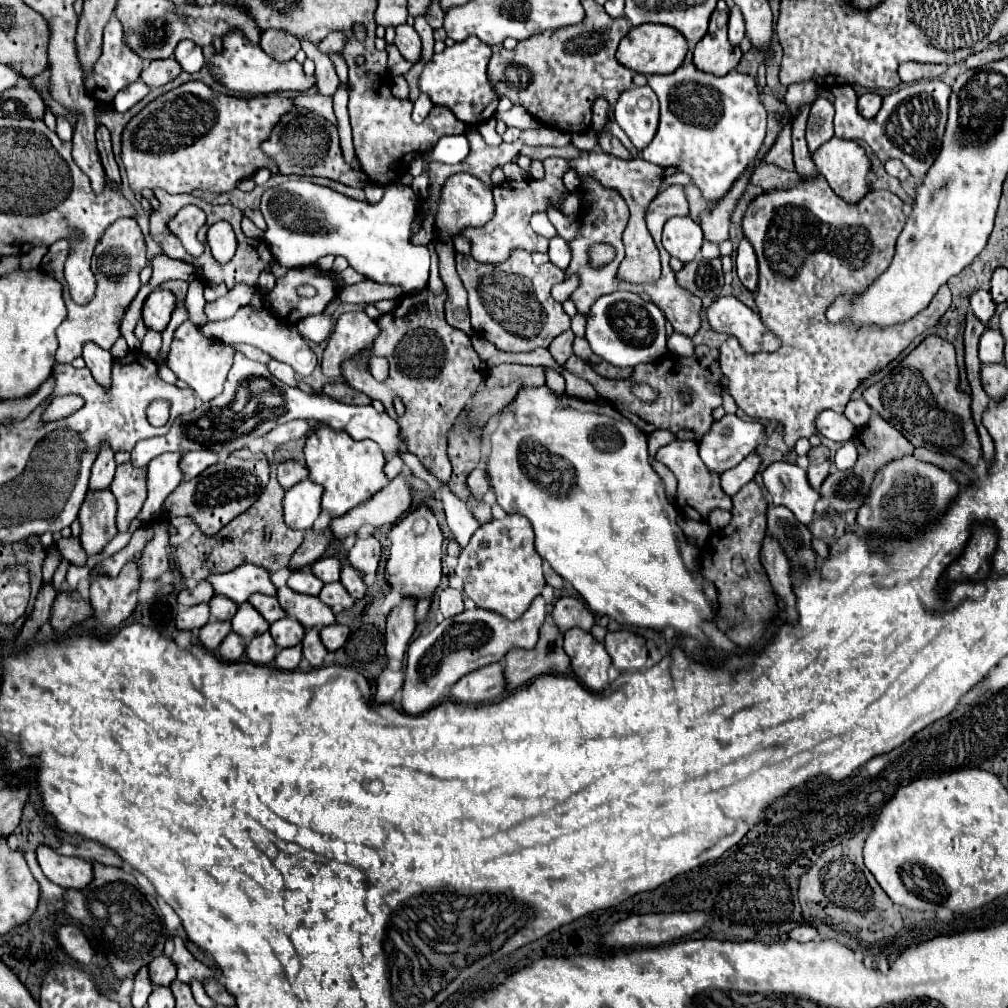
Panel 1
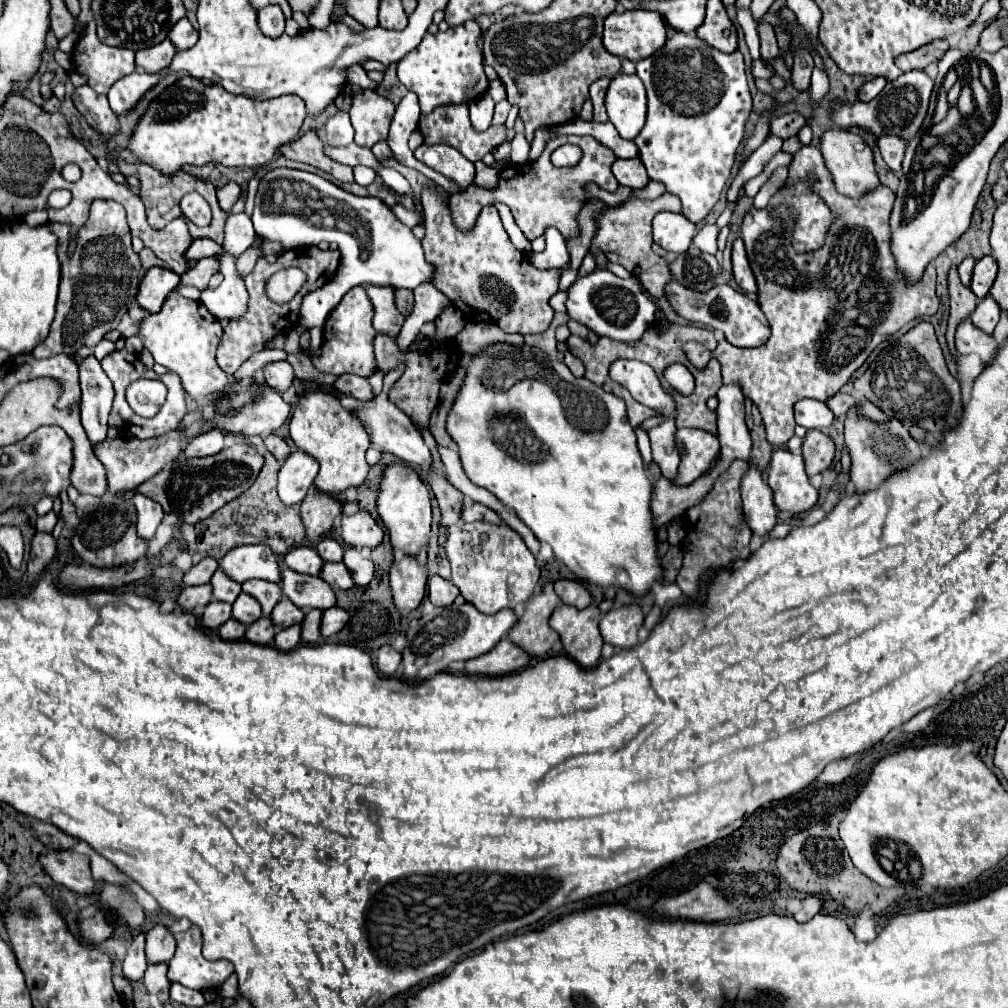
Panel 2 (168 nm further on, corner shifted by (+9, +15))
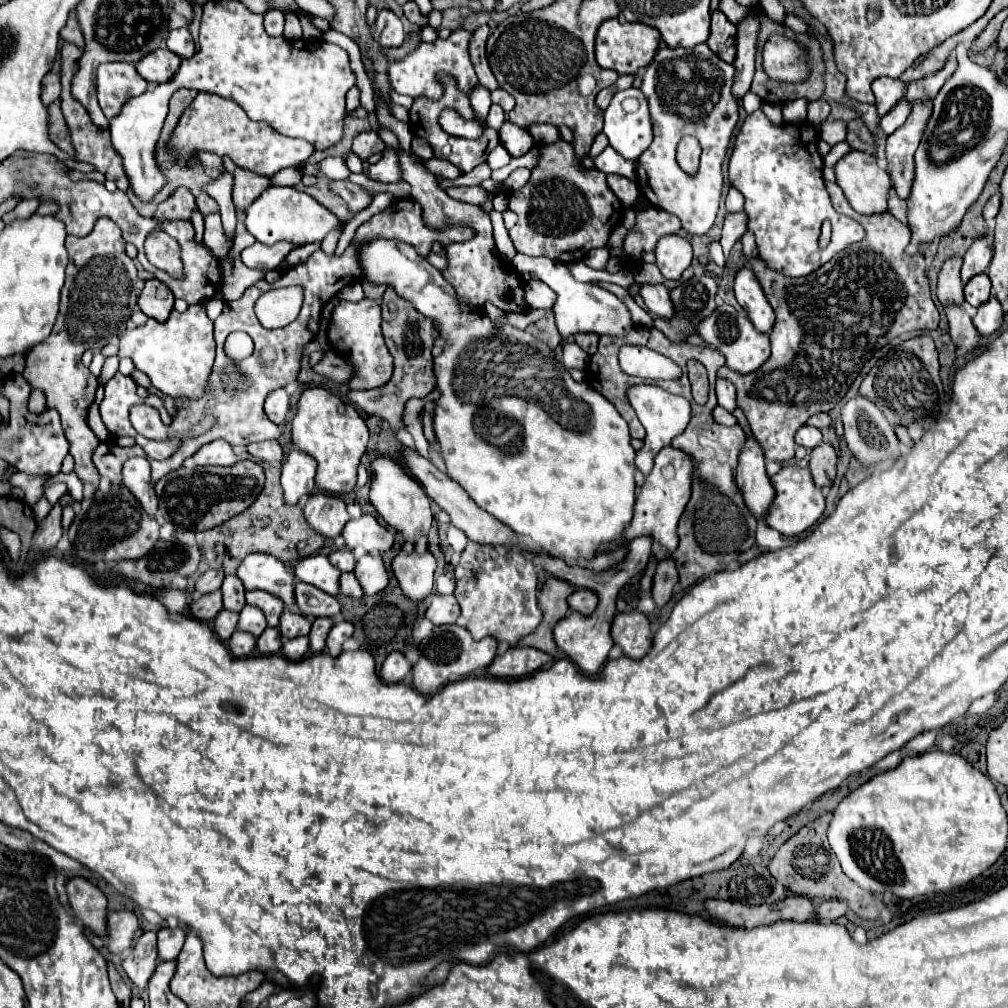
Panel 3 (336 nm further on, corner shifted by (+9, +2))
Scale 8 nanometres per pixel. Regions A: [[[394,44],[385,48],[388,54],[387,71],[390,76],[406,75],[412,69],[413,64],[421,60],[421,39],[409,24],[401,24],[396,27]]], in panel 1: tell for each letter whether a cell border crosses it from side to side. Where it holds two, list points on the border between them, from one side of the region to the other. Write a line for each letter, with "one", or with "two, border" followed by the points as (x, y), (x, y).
A: two, border (392, 45), (402, 54), (412, 64)

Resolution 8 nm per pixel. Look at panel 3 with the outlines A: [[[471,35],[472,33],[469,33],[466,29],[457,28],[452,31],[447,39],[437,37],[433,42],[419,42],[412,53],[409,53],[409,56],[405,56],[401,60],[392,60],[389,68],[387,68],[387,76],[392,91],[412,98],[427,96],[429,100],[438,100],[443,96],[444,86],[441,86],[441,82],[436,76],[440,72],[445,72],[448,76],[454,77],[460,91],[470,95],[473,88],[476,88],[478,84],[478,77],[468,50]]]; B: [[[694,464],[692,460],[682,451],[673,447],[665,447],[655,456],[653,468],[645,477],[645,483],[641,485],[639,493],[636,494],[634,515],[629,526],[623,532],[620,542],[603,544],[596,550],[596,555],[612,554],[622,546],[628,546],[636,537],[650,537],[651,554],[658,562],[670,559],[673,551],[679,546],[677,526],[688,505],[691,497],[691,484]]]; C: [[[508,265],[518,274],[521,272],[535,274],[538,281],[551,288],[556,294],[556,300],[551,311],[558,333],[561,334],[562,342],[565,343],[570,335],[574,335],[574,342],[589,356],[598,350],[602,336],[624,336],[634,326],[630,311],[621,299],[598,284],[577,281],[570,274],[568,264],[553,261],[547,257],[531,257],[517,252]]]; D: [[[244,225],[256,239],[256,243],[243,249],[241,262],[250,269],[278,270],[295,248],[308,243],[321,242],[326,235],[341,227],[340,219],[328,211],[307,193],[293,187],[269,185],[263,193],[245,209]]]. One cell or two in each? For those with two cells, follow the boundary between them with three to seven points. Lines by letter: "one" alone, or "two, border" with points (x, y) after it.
A: one
B: one
C: two, border (574, 336), (578, 332), (595, 332), (600, 337)
D: two, border (257, 242), (260, 241), (271, 245), (278, 240), (288, 240), (296, 247)

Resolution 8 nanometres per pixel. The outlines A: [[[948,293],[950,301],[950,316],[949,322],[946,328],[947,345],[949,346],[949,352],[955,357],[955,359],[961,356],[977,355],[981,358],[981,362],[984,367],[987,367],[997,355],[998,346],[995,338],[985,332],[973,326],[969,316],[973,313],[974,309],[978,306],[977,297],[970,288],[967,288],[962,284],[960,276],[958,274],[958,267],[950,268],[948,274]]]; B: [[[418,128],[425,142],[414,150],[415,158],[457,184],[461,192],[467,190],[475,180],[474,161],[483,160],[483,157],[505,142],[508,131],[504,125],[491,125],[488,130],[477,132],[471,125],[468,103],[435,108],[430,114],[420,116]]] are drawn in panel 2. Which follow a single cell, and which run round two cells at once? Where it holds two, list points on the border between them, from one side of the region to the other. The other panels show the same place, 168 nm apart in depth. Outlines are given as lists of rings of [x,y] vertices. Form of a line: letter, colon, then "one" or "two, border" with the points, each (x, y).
A: two, border (968, 319), (965, 319), (956, 328), (953, 337), (953, 343), (959, 354)
B: two, border (423, 144), (444, 143), (454, 147), (469, 160), (473, 161)

